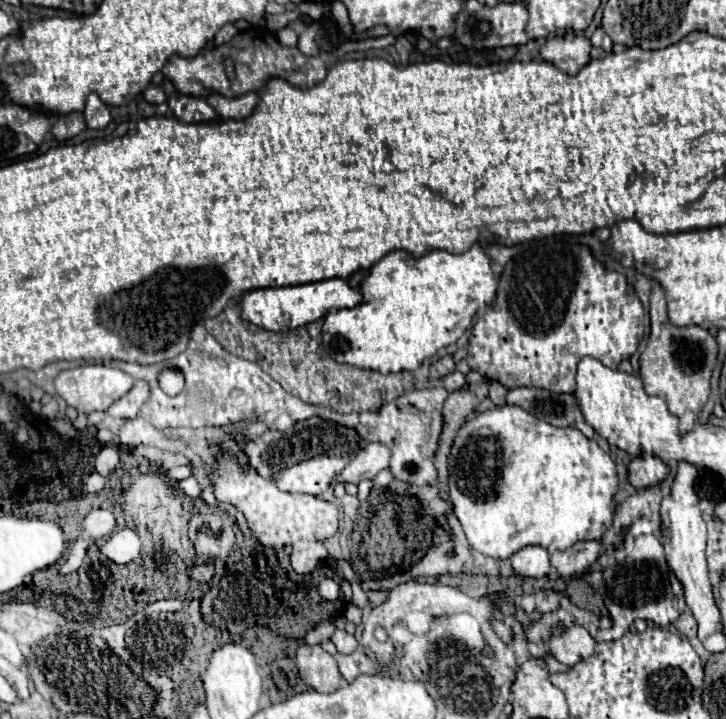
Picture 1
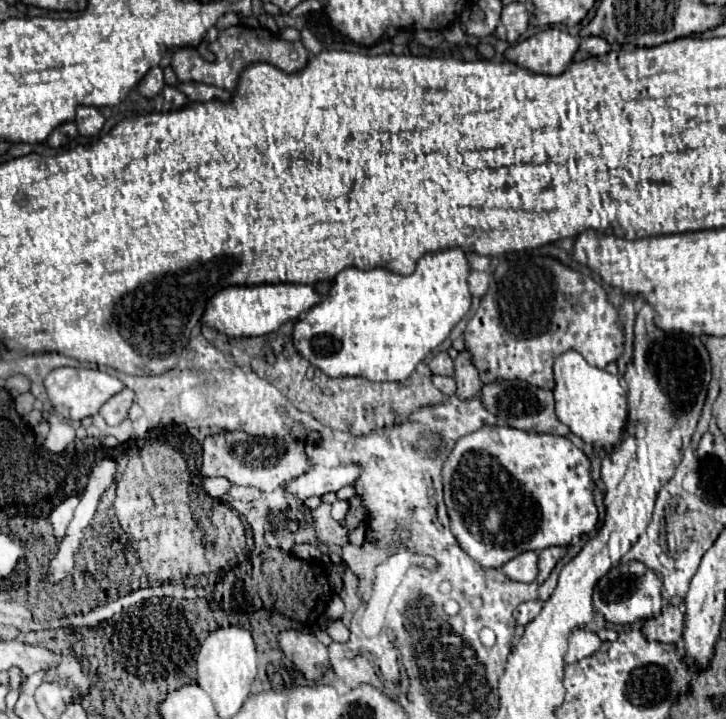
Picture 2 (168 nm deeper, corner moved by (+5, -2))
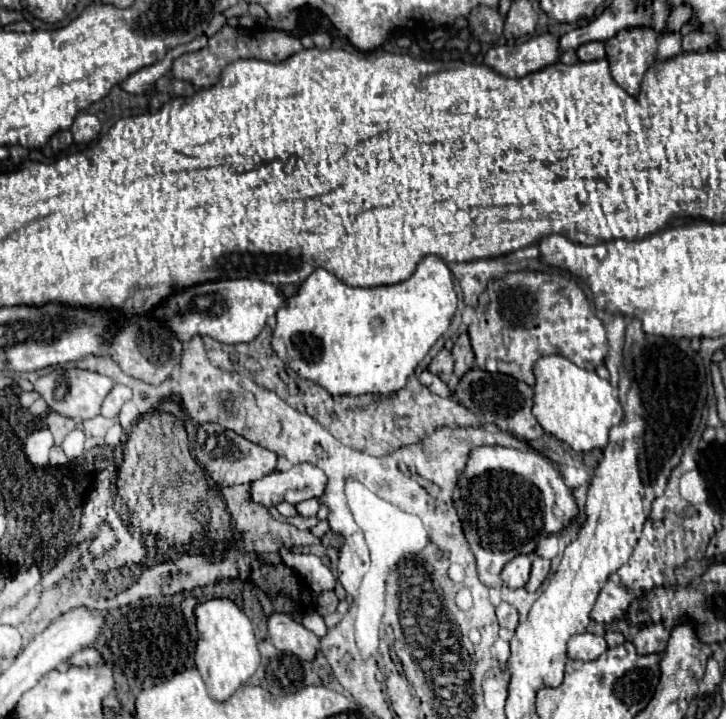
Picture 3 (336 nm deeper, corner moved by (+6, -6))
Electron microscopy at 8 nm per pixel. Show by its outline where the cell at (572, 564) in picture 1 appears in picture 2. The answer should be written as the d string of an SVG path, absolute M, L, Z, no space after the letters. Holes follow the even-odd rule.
M545 548L545 550L541 550L539 552L539 574L537 574L537 584L543 584L547 578L549 578L549 574L551 574L551 570L555 568L555 564L561 560L561 556L565 554L565 550L563 548Z

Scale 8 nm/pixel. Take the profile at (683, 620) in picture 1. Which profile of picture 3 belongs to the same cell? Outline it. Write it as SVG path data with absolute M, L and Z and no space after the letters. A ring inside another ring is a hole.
M660 620L660 622L652 622L652 624L642 626L632 642L640 654L652 654L652 652L664 654L668 638L670 638L670 630Z

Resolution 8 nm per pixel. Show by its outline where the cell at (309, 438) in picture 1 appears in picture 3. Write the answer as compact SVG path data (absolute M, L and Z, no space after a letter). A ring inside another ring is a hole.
M202 424L198 428L198 440L196 440L194 454L218 486L252 484L268 474L278 472L278 456L272 450L262 448L236 432L226 430L220 424Z

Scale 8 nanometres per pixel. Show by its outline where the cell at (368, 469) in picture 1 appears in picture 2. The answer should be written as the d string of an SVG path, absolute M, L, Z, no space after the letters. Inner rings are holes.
M357 464L337 466L337 468L311 466L311 470L301 474L301 478L295 478L293 482L285 482L283 490L295 498L321 496L325 492L337 492L339 488L353 484L359 474L361 474L361 468Z

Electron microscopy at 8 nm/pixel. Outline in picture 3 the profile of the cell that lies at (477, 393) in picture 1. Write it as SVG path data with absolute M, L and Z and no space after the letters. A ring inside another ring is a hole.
M460 334L458 340L454 342L452 348L452 356L454 356L454 374L456 378L462 378L466 372L470 372L474 368L474 352L468 340L468 334Z

